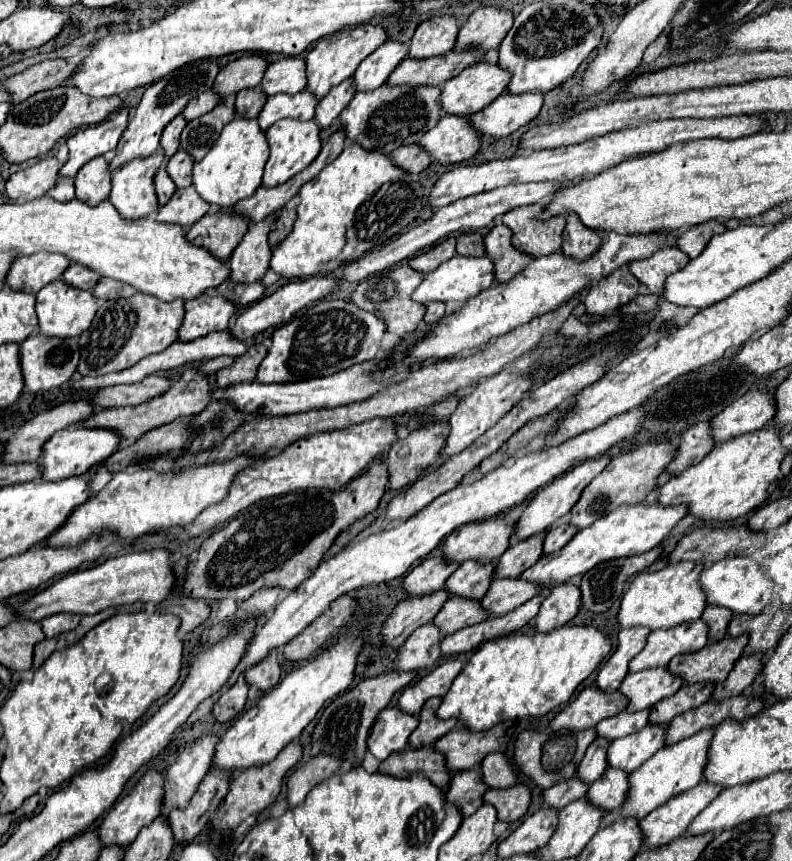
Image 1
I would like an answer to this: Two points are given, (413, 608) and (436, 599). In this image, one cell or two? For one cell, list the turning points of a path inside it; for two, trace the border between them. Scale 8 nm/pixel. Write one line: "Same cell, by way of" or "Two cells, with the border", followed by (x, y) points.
Same cell, by way of (425, 606)

